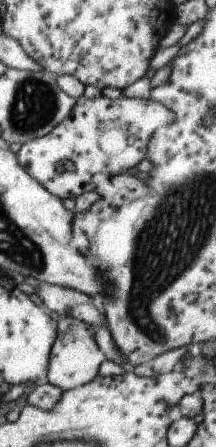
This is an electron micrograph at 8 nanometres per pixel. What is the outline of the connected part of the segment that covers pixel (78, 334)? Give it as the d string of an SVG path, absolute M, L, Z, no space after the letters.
M61 316L58 321L57 337L50 353L48 367L48 383L59 387L63 391L69 391L73 387L85 385L97 377L97 369L103 361L107 360L105 354L99 351L95 339L93 339L93 327L73 319L73 317Z

